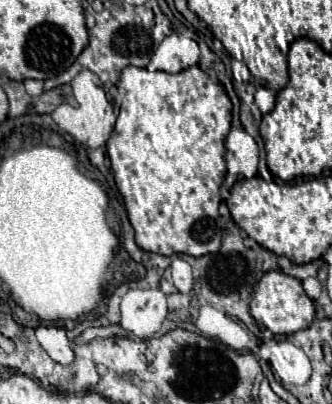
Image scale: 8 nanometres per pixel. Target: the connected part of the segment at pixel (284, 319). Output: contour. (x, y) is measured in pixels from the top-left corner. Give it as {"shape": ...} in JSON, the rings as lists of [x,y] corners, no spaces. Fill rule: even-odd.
{"shape":[[[267,271],[261,277],[261,281],[257,283],[257,289],[253,293],[251,317],[257,321],[259,327],[269,329],[275,335],[291,335],[291,333],[305,329],[313,323],[315,303],[305,295],[299,279],[279,273],[279,271]]]}

